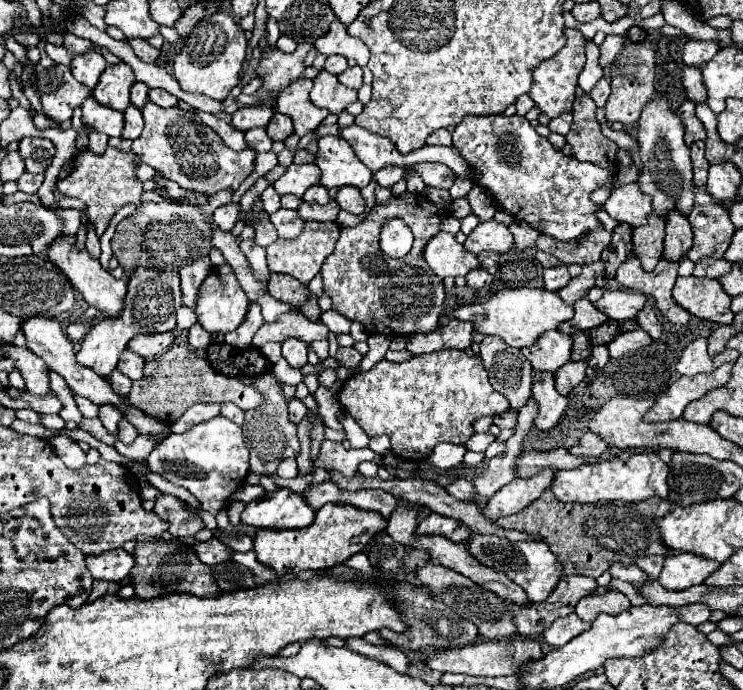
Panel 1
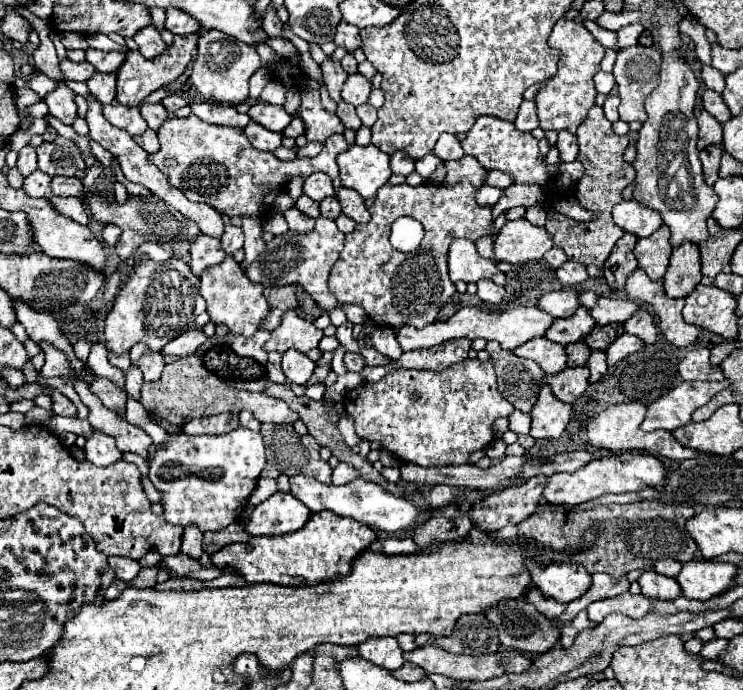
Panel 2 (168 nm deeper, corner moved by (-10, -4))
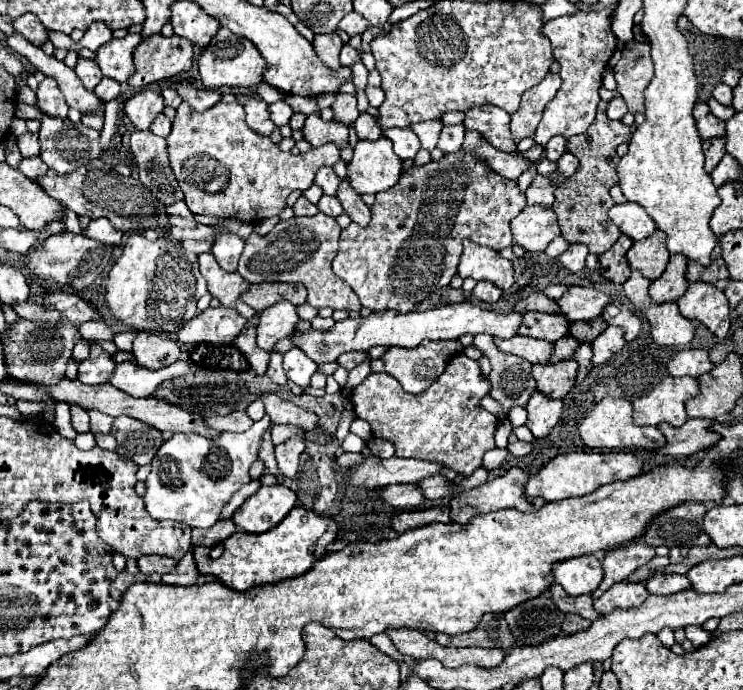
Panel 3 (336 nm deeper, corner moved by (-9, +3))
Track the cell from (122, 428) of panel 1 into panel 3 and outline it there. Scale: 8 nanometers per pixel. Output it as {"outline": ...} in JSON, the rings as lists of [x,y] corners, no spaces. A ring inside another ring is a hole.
{"outline":[[[121,416],[113,420],[111,434],[117,440],[117,454],[133,460],[135,464],[143,466],[153,460],[159,446],[163,444],[163,436],[153,426],[133,420],[131,416]]]}

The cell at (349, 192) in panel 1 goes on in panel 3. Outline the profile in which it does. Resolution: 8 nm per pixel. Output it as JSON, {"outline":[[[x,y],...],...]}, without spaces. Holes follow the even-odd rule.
{"outline":[[[347,180],[341,182],[341,186],[339,186],[339,190],[337,190],[337,198],[339,198],[339,202],[343,204],[345,214],[347,214],[353,222],[357,222],[359,226],[367,226],[367,224],[369,224],[369,220],[371,220],[371,210],[369,210],[369,206],[361,200],[361,196],[351,188],[351,184],[349,184]]]}

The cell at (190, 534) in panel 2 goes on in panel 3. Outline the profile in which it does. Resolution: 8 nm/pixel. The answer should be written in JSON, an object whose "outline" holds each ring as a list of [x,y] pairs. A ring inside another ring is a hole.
{"outline":[[[185,554],[183,560],[179,560],[177,568],[169,574],[163,574],[163,584],[177,584],[177,586],[189,586],[197,580],[199,572],[197,572],[197,566],[193,562],[193,554]]]}

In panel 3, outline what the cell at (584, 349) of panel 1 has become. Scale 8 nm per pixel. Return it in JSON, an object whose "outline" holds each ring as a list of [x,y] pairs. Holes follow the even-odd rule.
{"outline":[[[563,336],[561,340],[557,340],[557,342],[553,344],[553,354],[549,356],[549,362],[561,362],[561,360],[565,360],[565,358],[571,358],[573,352],[577,350],[577,346],[579,346],[579,342],[577,342],[575,338]]]}

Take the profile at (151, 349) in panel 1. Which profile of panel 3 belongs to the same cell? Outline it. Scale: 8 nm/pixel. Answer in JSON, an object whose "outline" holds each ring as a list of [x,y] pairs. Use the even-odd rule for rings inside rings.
{"outline":[[[209,306],[177,332],[177,340],[181,344],[231,344],[245,324],[247,318],[243,318],[237,310]]]}

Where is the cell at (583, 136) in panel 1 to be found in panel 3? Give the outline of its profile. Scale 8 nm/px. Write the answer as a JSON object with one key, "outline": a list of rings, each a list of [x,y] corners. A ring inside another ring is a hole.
{"outline":[[[601,100],[599,108],[597,108],[597,118],[587,128],[587,132],[567,140],[567,150],[579,158],[579,168],[577,168],[575,176],[567,178],[563,184],[557,186],[555,204],[553,204],[553,210],[559,218],[561,236],[571,244],[575,244],[575,242],[585,244],[589,248],[589,252],[593,252],[597,256],[603,254],[605,250],[609,250],[611,244],[617,242],[617,238],[621,234],[619,228],[607,216],[609,208],[613,206],[609,188],[619,182],[619,176],[615,172],[619,156],[617,156],[615,148],[619,144],[631,140],[629,126],[607,118],[607,106],[609,106],[609,102]]]}

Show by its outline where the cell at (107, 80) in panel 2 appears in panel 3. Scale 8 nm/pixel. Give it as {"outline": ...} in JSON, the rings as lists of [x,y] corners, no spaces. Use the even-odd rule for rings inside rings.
{"outline":[[[103,78],[101,84],[97,84],[95,94],[97,94],[103,102],[109,102],[109,100],[115,100],[115,98],[121,94],[121,86],[119,86],[115,80]]]}

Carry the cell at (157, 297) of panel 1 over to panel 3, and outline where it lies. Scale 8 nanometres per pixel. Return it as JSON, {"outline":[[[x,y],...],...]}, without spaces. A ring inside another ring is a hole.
{"outline":[[[129,234],[123,254],[107,278],[107,306],[117,320],[133,330],[153,330],[171,334],[197,316],[197,300],[207,292],[199,272],[197,254],[181,248],[181,240],[163,236],[147,240],[143,234]]]}

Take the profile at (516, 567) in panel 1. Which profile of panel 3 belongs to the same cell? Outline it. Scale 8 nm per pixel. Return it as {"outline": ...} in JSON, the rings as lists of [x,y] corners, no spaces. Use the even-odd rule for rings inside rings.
{"outline":[[[579,556],[555,564],[555,582],[561,584],[569,596],[591,594],[603,580],[601,562],[597,556]]]}

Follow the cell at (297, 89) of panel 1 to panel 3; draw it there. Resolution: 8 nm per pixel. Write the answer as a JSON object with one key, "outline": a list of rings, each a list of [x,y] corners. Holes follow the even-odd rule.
{"outline":[[[313,114],[307,118],[303,128],[303,138],[313,146],[319,148],[327,142],[337,144],[337,148],[343,148],[349,142],[349,128],[337,122],[323,122],[319,114]]]}

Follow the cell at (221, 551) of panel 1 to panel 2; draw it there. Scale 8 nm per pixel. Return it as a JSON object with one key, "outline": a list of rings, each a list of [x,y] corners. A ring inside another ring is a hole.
{"outline":[[[178,553],[178,555],[170,555],[170,557],[164,557],[160,561],[160,565],[168,567],[174,575],[178,577],[194,577],[194,579],[200,579],[200,581],[212,581],[216,579],[222,571],[214,565],[210,567],[202,567],[200,559],[194,559],[190,555],[184,555],[184,553]]]}

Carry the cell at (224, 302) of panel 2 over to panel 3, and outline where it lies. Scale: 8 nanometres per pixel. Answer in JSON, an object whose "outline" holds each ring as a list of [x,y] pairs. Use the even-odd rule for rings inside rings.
{"outline":[[[199,254],[199,270],[207,280],[211,296],[217,298],[223,306],[235,308],[235,302],[241,296],[241,292],[249,288],[249,282],[241,278],[237,272],[221,272],[221,266],[217,264],[217,260],[213,260],[213,254]]]}

